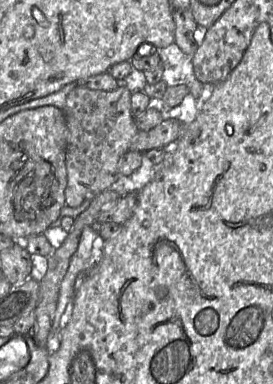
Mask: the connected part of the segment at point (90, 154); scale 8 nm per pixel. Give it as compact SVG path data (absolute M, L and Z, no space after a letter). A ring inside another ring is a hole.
M120 83L119 86L112 91L94 90L77 86L68 94L63 111L68 128L65 205L78 207L85 200L92 200L101 192L109 189L119 178L119 159L123 154L129 151L133 138L139 131L135 123L135 114L131 110L131 94L132 92L123 83Z

